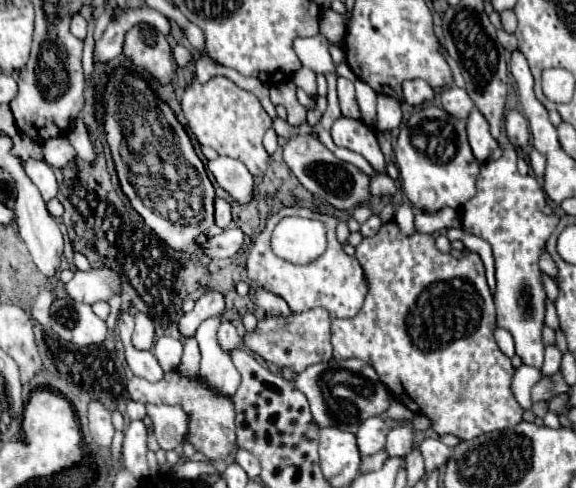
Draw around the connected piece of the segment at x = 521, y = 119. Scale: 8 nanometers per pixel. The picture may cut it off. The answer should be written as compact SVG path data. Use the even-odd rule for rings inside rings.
M511 110L505 118L505 124L507 124L507 136L509 136L509 142L515 146L515 148L525 148L529 144L529 124L525 120L525 116L517 110Z

